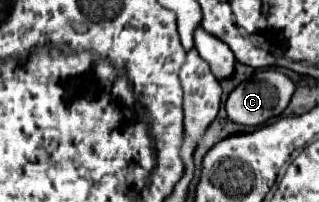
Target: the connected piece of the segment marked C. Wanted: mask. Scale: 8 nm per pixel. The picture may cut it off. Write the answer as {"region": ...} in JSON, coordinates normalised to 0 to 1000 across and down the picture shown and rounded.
{"region":[[[818,347],[818,366],[799,376],[799,406],[793,396],[774,396],[774,406],[755,406],[712,485],[712,515],[705,515],[705,545],[718,564],[718,584],[743,614],[762,614],[762,624],[812,624],[850,584],[868,584],[893,554],[893,535],[906,525],[906,495],[925,455],[925,416],[906,376],[893,376],[887,356],[875,347]]]}

